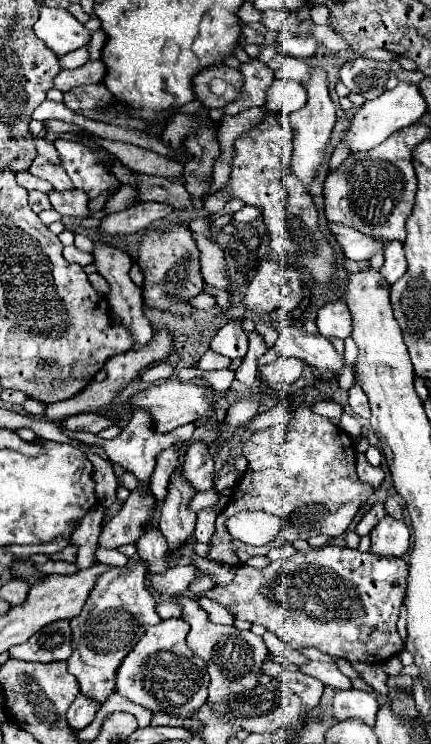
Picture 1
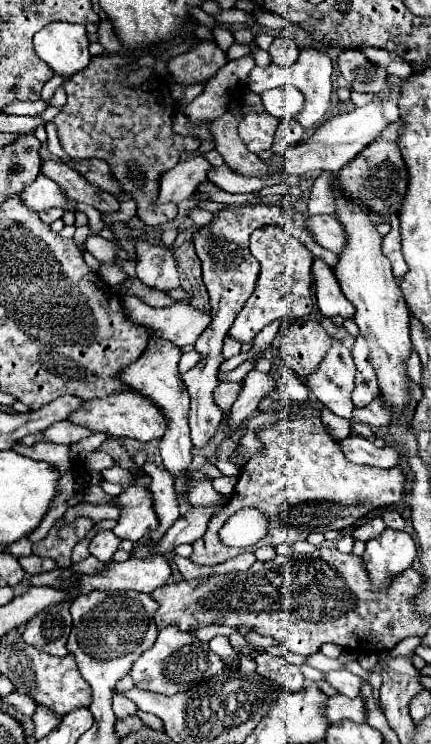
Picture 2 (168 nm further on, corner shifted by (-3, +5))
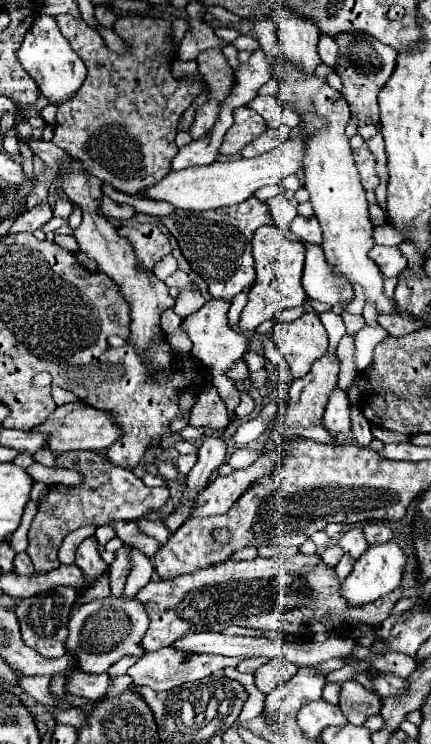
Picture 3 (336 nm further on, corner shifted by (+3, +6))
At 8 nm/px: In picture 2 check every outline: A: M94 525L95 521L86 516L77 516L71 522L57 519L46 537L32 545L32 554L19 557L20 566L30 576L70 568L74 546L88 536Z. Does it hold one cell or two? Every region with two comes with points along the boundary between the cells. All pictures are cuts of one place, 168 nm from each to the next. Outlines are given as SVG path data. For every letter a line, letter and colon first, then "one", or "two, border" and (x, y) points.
A: two, border (32, 554), (49, 558), (57, 567)

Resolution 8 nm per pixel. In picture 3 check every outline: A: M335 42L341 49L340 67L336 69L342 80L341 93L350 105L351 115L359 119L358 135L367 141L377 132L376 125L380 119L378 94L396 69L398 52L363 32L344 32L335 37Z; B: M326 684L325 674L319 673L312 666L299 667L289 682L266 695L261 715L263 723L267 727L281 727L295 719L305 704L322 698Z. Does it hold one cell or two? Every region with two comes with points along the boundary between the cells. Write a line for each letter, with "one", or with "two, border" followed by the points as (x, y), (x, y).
A: one
B: one

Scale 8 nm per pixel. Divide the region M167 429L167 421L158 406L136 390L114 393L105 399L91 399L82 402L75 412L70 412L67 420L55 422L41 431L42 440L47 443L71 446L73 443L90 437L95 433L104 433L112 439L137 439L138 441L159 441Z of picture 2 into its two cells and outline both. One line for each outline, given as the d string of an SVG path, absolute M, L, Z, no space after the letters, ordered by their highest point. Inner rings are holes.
M136 390L114 393L105 399L91 399L82 402L82 406L75 412L70 412L67 418L79 426L87 426L93 434L104 433L112 439L137 439L138 441L159 441L167 429L167 421L158 406L142 393Z
M68 420L55 422L55 424L50 425L48 429L44 429L41 433L41 441L66 446L71 446L73 443L93 435L93 432L91 429L87 429L87 426L79 426Z

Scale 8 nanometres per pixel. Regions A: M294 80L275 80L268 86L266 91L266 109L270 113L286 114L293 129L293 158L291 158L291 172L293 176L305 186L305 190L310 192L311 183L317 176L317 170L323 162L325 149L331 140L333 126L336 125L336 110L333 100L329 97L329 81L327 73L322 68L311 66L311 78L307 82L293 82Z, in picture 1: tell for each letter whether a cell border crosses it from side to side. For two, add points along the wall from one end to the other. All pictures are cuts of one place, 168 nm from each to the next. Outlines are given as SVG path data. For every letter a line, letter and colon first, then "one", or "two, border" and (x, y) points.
A: two, border (302, 83), (307, 95), (304, 106), (287, 116)

